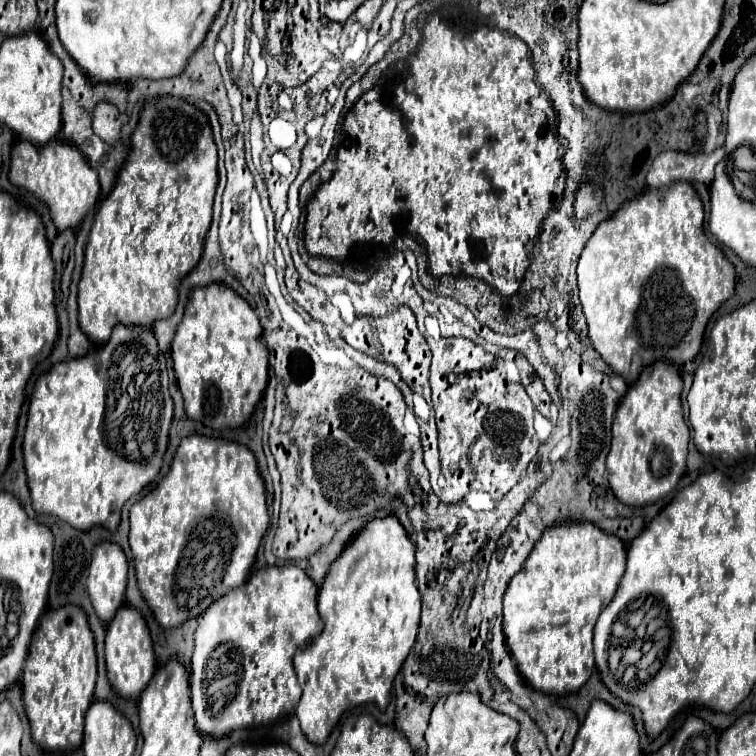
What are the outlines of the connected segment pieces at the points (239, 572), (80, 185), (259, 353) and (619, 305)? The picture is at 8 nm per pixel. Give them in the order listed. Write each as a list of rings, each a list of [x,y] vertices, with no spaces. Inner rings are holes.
[[[198,433],[182,439],[168,475],[152,493],[130,509],[130,549],[134,555],[138,589],[154,611],[156,621],[164,629],[178,627],[202,615],[230,589],[244,585],[266,529],[266,487],[248,447],[234,441],[216,441]]]
[[[18,141],[12,147],[10,181],[34,193],[50,207],[50,215],[58,231],[78,227],[84,215],[94,207],[100,193],[96,171],[88,165],[80,149],[76,149],[76,145],[68,145],[66,141],[52,141],[44,147],[36,147],[30,141]]]
[[[206,285],[190,291],[184,317],[176,329],[176,337],[172,341],[172,361],[174,373],[178,379],[178,389],[184,397],[184,409],[190,419],[202,421],[204,425],[224,427],[240,427],[254,411],[260,401],[266,383],[268,383],[268,351],[262,343],[262,327],[256,313],[250,305],[226,285]]]
[[[688,181],[668,189],[648,189],[622,207],[590,237],[578,261],[580,303],[588,321],[590,341],[600,357],[628,385],[634,385],[642,367],[666,359],[684,365],[700,351],[704,329],[714,311],[734,295],[734,267],[704,233],[704,209]]]

